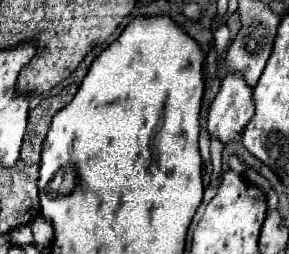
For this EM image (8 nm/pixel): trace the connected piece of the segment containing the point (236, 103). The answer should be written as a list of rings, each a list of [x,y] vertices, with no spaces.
[[[225,74],[209,110],[209,132],[223,144],[231,142],[253,118],[253,90],[239,74]]]

